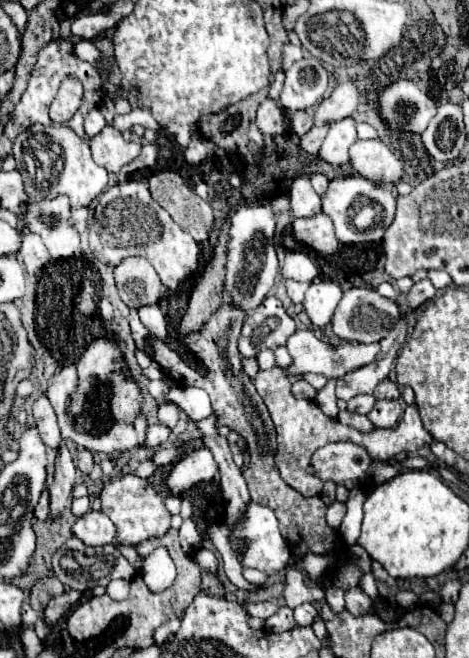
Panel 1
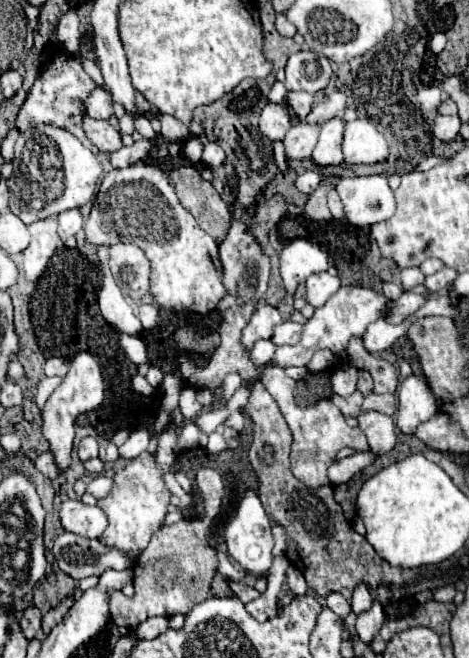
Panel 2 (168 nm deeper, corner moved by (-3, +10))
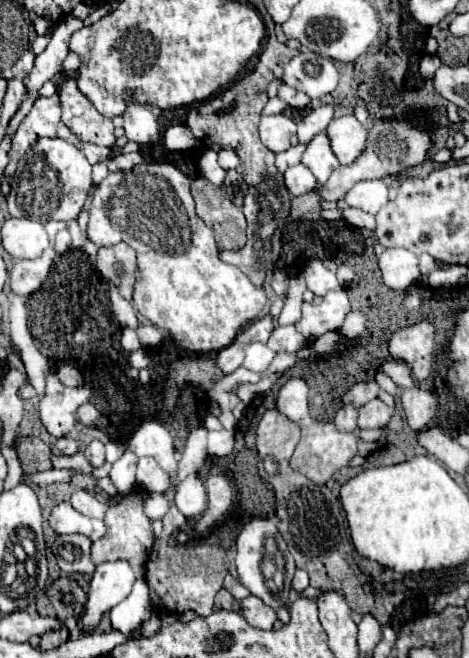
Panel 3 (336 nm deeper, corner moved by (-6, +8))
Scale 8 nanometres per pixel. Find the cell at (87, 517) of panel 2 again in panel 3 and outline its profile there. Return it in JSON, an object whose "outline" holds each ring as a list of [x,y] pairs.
{"outline":[[[67,501],[53,507],[53,511],[49,515],[49,525],[57,535],[81,533],[81,535],[87,535],[91,541],[101,539],[107,531],[107,527],[101,519],[91,519],[91,517],[81,515]]]}

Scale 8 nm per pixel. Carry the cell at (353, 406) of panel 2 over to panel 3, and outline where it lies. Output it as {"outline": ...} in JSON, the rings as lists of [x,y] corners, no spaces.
{"outline":[[[345,405],[337,411],[333,423],[337,425],[339,431],[343,433],[349,433],[349,431],[355,431],[357,429],[357,409],[353,405]]]}

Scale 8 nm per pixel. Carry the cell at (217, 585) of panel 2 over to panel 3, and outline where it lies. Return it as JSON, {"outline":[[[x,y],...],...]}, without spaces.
{"outline":[[[221,589],[215,597],[215,609],[229,609],[229,611],[239,611],[239,603],[229,595],[229,591]]]}

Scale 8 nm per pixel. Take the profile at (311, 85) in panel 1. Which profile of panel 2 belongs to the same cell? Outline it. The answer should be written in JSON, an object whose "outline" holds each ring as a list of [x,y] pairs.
{"outline":[[[298,51],[286,63],[284,85],[288,91],[316,93],[326,89],[332,77],[330,61],[314,51]]]}

